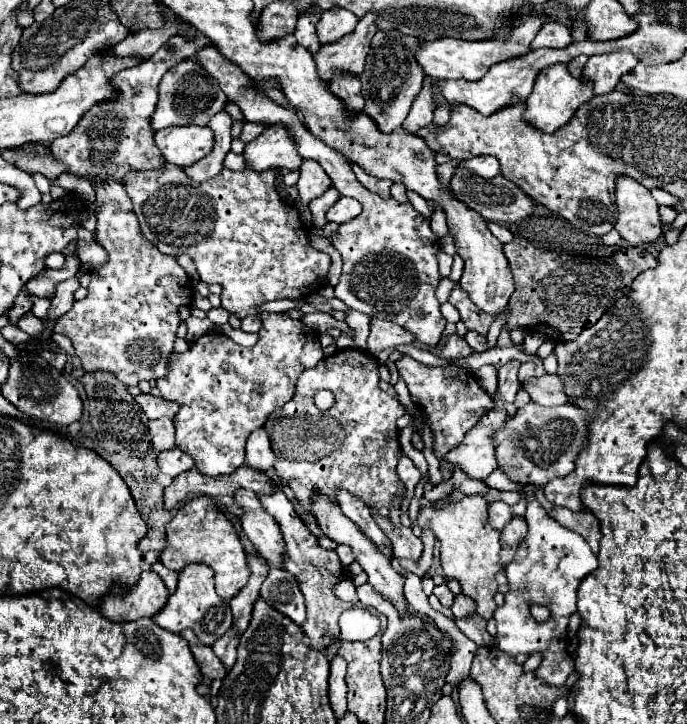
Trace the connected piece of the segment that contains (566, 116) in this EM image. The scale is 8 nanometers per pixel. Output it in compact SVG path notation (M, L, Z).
M556 63L554 67L542 71L542 75L538 75L538 79L534 81L534 91L526 99L526 121L544 133L554 133L558 127L570 121L570 117L582 103L590 101L592 97L594 93L590 91L590 83L586 83L586 79L572 77L566 63Z

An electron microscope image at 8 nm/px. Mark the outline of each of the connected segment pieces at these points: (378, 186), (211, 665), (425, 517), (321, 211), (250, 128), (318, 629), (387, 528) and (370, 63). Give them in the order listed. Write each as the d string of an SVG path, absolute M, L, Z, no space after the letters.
M356 163L352 165L352 169L354 169L354 173L356 173L358 181L360 181L368 191L372 191L372 193L380 195L382 199L388 199L388 197L390 197L390 187L392 187L392 183L390 183L390 181L386 181L386 179L382 181L382 179L376 179L376 177L372 177L372 175L364 173L364 171L362 171L362 167L358 167Z
M186 629L180 635L190 643L190 651L192 651L192 655L194 655L198 667L200 667L200 673L206 679L224 679L226 677L226 669L224 669L222 661L212 653L210 647L206 647L206 645L202 645L198 641L198 637L194 635L194 631Z
M466 495L460 501L448 497L420 509L418 513L420 529L430 529L440 541L440 563L446 579L456 579L462 585L462 593L476 601L476 613L490 619L496 611L494 595L498 583L494 575L502 571L500 565L500 533L488 527L488 501L484 495Z
M330 187L324 195L320 195L320 197L316 197L316 199L310 201L310 211L312 211L314 227L316 227L318 231L322 231L324 225L328 223L328 219L326 219L326 211L336 203L338 197L340 197L340 193L338 193L334 187Z
M244 123L244 127L242 127L242 133L240 133L240 141L248 143L250 139L256 139L256 137L258 137L262 131L264 131L264 125L260 127L258 123Z
M274 487L274 491L270 495L258 495L258 499L260 499L264 511L270 513L278 521L280 531L284 535L286 551L284 551L284 559L282 559L282 569L290 571L290 575L296 577L296 581L300 585L300 591L302 591L302 595L306 599L308 619L302 625L302 631L304 631L304 635L306 635L312 649L324 651L338 637L338 633L340 633L338 617L346 609L346 603L340 601L332 593L332 585L336 585L338 581L344 579L344 567L342 567L336 551L326 551L326 549L322 549L318 545L318 539L306 529L302 519L296 515L294 505L284 495L282 487Z
M374 515L374 519L380 525L380 529L388 535L392 549L394 549L394 557L398 557L398 559L406 557L406 559L412 559L412 561L420 561L422 541L420 541L420 537L416 537L412 533L410 527L396 527L396 525L392 525L390 519L382 519L378 515Z
M392 29L392 31L378 31L372 39L370 53L366 57L366 69L360 75L362 81L362 95L366 99L364 111L378 123L378 127L386 133L392 133L398 129L410 107L412 101L416 99L418 91L422 89L422 79L424 71L420 63L414 59L414 53L422 45L420 39L414 39L412 35L402 35L402 31Z

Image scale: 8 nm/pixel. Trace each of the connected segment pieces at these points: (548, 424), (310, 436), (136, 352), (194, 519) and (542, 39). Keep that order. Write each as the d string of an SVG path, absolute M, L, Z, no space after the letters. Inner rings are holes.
M530 403L518 409L516 417L510 417L502 431L494 435L498 467L516 483L528 485L546 485L550 479L566 477L576 467L576 457L582 447L588 443L588 425L590 411L570 403L562 407L542 407Z
M344 349L330 357L324 357L322 363L318 363L316 367L312 367L310 371L304 371L300 375L294 397L288 403L284 403L282 407L278 407L278 411L274 411L264 425L270 435L270 441L274 445L276 475L280 477L280 483L294 493L296 501L308 513L312 513L312 497L314 495L326 495L334 503L338 503L336 501L338 491L346 489L354 497L362 499L374 513L378 513L382 517L390 517L392 501L396 499L396 495L406 493L406 485L400 481L400 477L396 473L398 457L404 455L400 441L398 441L396 419L402 417L406 413L406 409L398 399L386 395L380 389L378 367L380 367L378 359L366 351ZM320 389L334 391L334 407L330 407L328 411L320 411L314 405L314 395Z
M92 177L92 181L96 183L95 201L102 203L104 207L100 215L96 215L96 239L108 251L108 263L102 269L94 271L86 299L74 301L72 309L56 321L54 333L66 335L72 341L76 355L80 357L82 367L86 371L110 371L126 385L138 385L140 381L160 379L166 375L168 355L172 353L176 329L180 325L178 307L188 305L192 297L192 287L188 287L188 275L174 257L160 253L150 241L146 241L140 235L138 219L132 213L130 197L126 195L126 191L122 191L120 183L106 181L101 177Z
M198 497L180 507L176 517L166 525L166 541L168 545L160 553L160 561L172 571L182 571L192 563L208 565L214 571L216 593L222 599L232 599L234 595L238 595L238 591L246 585L250 577L246 553L242 549L238 533L212 499Z
M548 19L542 29L538 31L538 35L534 37L534 41L530 43L532 49L538 49L538 47L554 47L554 49L564 49L566 45L572 43L572 29L558 23L558 21L552 21Z

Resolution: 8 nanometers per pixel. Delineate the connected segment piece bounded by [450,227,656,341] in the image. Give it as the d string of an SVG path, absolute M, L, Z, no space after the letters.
M560 227L554 235L556 241L550 241L550 247L536 247L520 237L504 243L504 255L510 263L516 289L502 313L486 315L474 307L472 299L460 289L460 285L452 289L450 303L460 311L466 329L486 335L488 327L504 315L504 329L508 331L528 329L530 333L542 333L548 339L572 341L582 329L594 325L620 297L626 295L626 291L630 291L630 283L638 273L656 267L654 255L642 247L614 249L604 245L600 237L590 237L576 227Z

